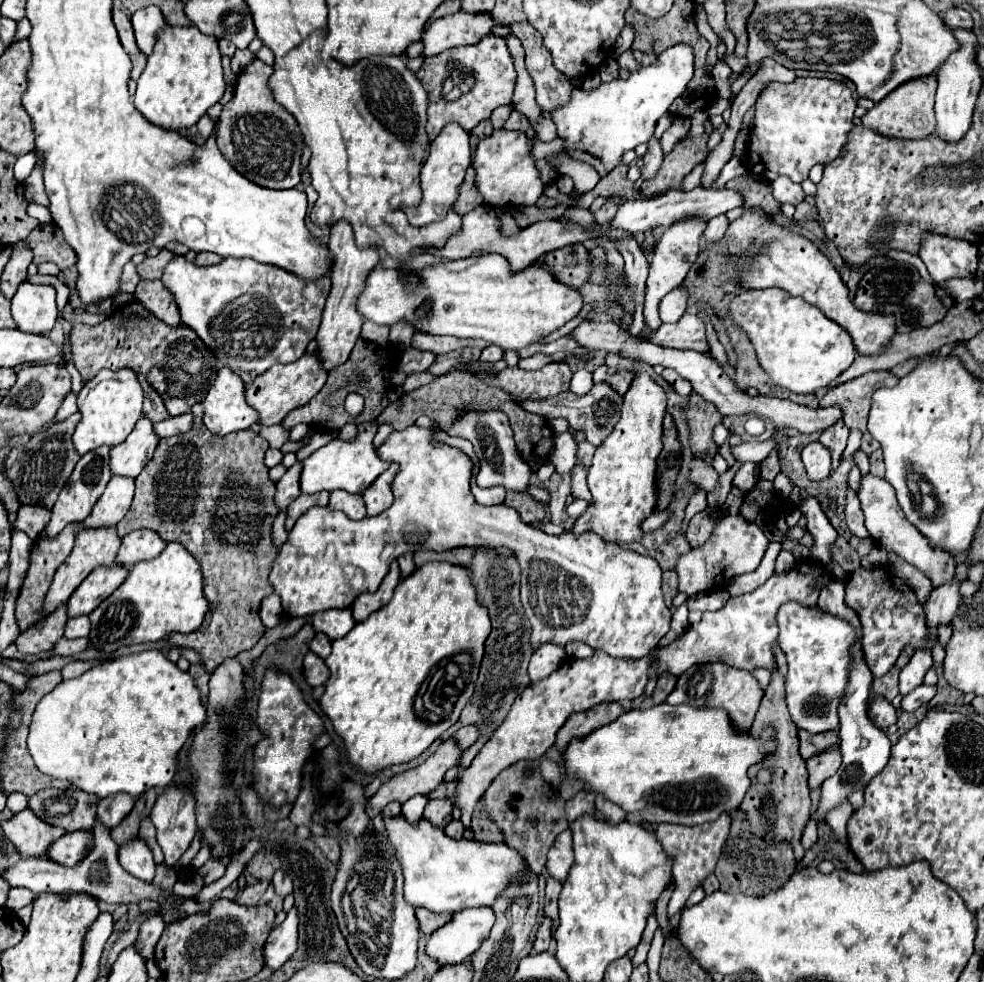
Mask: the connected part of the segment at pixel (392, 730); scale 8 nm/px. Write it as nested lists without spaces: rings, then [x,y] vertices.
[[[430,562],[424,564],[422,568],[418,568],[412,576],[404,578],[396,590],[392,600],[382,606],[378,612],[374,612],[368,620],[356,624],[344,638],[334,640],[332,642],[332,654],[326,658],[326,666],[330,670],[330,678],[324,684],[324,694],[320,698],[320,708],[322,712],[330,718],[336,734],[344,740],[344,748],[346,748],[346,756],[352,768],[364,772],[364,774],[376,774],[388,766],[394,764],[406,764],[410,760],[414,760],[416,756],[420,756],[436,738],[440,738],[440,734],[444,730],[448,730],[458,718],[462,708],[466,706],[466,702],[470,700],[472,692],[474,692],[474,682],[478,678],[478,668],[484,656],[484,642],[490,634],[490,618],[488,618],[488,610],[482,608],[476,600],[476,590],[470,582],[468,572],[462,566],[452,566],[446,562]]]

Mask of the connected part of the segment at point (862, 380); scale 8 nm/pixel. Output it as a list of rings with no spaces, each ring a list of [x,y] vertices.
[[[888,370],[880,372],[868,372],[864,376],[858,376],[846,384],[840,384],[832,390],[828,390],[820,398],[820,406],[842,406],[844,408],[844,422],[848,428],[858,428],[862,432],[862,446],[860,450],[866,454],[872,454],[874,450],[880,448],[880,444],[870,436],[866,422],[868,422],[868,412],[870,412],[870,400],[872,394],[880,386],[894,386],[898,382],[896,376],[892,376]]]

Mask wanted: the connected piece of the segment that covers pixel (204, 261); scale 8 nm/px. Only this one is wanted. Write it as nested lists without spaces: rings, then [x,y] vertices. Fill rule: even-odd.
[[[200,252],[200,254],[194,258],[194,264],[196,264],[196,266],[212,266],[212,264],[218,264],[218,262],[222,262],[222,256],[212,254],[212,252]]]

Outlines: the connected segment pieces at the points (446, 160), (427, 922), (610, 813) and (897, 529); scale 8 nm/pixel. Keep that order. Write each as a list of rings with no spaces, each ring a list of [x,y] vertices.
[[[448,124],[432,142],[430,156],[420,172],[420,186],[422,186],[422,200],[414,208],[402,208],[410,220],[412,226],[420,228],[436,220],[444,220],[448,210],[456,204],[460,184],[464,180],[466,168],[470,166],[470,144],[468,144],[468,132],[460,128],[458,124]]]
[[[416,908],[416,918],[420,922],[420,930],[424,936],[430,936],[436,928],[444,926],[452,914],[434,914],[434,912],[428,912],[426,908]]]
[[[596,794],[596,810],[598,810],[598,814],[600,814],[604,820],[608,820],[610,824],[618,824],[618,822],[622,822],[622,820],[626,818],[626,812],[624,812],[620,806],[608,802],[608,800],[606,800],[604,796],[600,796],[600,794]]]
[[[872,474],[864,476],[858,498],[862,502],[862,510],[864,510],[864,516],[866,516],[866,528],[872,534],[872,538],[874,538],[876,544],[882,544],[888,552],[896,552],[908,564],[912,564],[920,572],[924,572],[932,580],[932,586],[934,588],[938,588],[940,584],[946,584],[946,582],[952,580],[954,568],[956,568],[954,558],[948,552],[942,552],[942,550],[930,546],[930,540],[926,540],[926,536],[922,536],[918,532],[918,528],[914,528],[906,520],[902,508],[898,506],[894,488],[884,478],[876,478]]]

